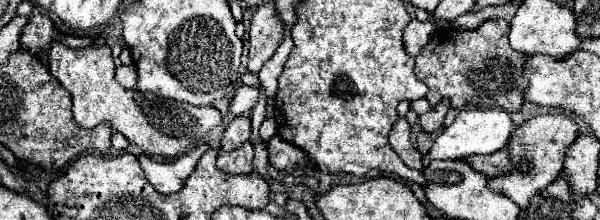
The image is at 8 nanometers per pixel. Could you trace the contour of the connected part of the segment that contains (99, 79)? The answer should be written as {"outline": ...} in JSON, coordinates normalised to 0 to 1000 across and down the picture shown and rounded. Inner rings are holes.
{"outline":[[[88,195],[82,223],[85,341],[122,432],[122,532],[138,586],[155,586],[168,559],[182,559],[188,595],[198,595],[215,650],[238,677],[252,714],[295,723],[318,686],[342,632],[372,532],[358,486],[325,486],[248,423],[205,405],[192,368],[192,286],[182,214],[138,214],[115,223],[102,195]]]}

